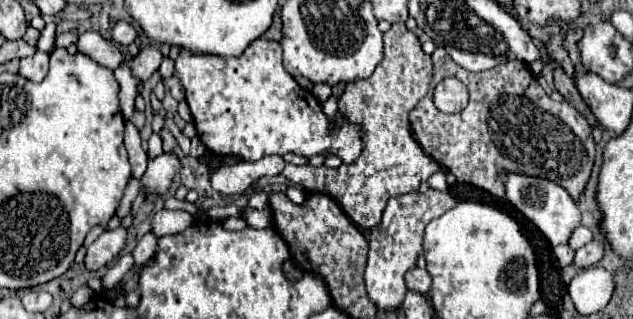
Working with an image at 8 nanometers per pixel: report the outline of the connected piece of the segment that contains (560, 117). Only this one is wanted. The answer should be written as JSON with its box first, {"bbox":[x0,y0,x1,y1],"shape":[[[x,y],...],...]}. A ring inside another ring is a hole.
{"bbox":[409,48,595,200],"shape":[[[437,48],[431,54],[431,58],[435,68],[431,90],[427,92],[425,98],[421,98],[421,102],[409,114],[413,136],[417,138],[425,154],[429,154],[439,166],[453,172],[457,176],[457,182],[479,186],[499,198],[505,196],[505,190],[503,190],[505,172],[521,172],[529,176],[549,178],[561,184],[571,194],[571,198],[575,200],[579,198],[591,174],[591,164],[595,160],[595,142],[591,138],[591,126],[571,104],[551,100],[545,94],[545,90],[537,84],[537,78],[529,70],[529,66],[523,64],[521,60],[497,64],[487,72],[467,72],[465,68],[461,68],[451,60],[445,48]],[[449,76],[459,78],[469,90],[469,104],[459,114],[443,114],[433,104],[433,96],[431,96],[433,88],[443,78],[449,78]]]}

